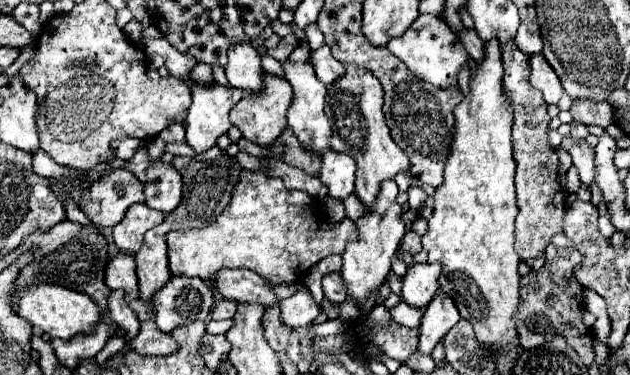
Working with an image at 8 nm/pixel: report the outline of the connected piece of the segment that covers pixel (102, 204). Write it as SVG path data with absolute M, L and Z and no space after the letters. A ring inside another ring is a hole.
M114 169L92 181L82 193L80 209L100 227L114 227L122 221L126 209L144 201L142 183L128 169Z

